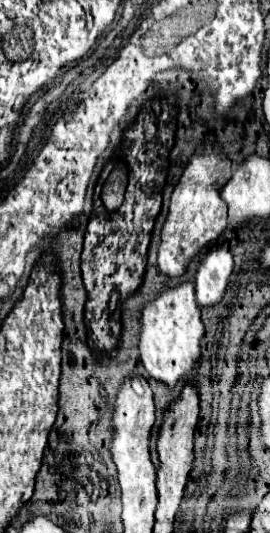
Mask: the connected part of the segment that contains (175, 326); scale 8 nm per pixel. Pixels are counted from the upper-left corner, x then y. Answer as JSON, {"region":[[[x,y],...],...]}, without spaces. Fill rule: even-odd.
{"region":[[[183,282],[173,288],[163,288],[161,296],[149,302],[141,312],[139,352],[147,374],[153,380],[165,384],[167,388],[175,388],[175,384],[181,378],[199,368],[203,334],[205,328],[201,322],[201,310],[195,300],[193,282]]]}

